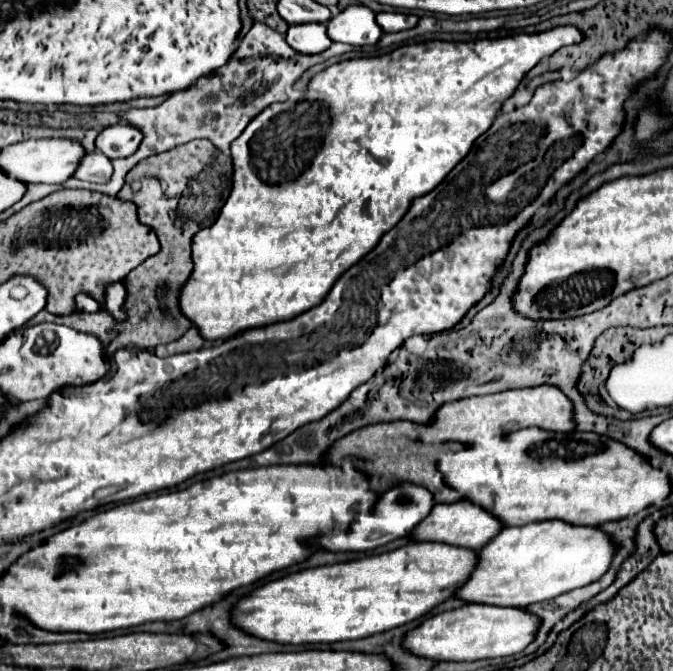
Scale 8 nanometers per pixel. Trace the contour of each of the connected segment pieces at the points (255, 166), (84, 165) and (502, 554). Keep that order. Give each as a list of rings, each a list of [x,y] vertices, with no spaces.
[[[556,27],[544,33],[534,35],[514,35],[502,39],[476,39],[476,41],[424,41],[396,47],[392,53],[378,55],[378,57],[360,57],[360,59],[346,59],[326,67],[324,71],[316,73],[308,89],[304,93],[304,101],[314,107],[298,107],[292,101],[274,103],[266,107],[252,123],[244,129],[244,133],[232,143],[232,161],[234,161],[234,179],[232,191],[226,205],[220,211],[216,223],[200,233],[196,233],[192,241],[192,259],[194,271],[192,279],[188,279],[188,287],[184,287],[184,295],[180,295],[180,309],[188,319],[198,327],[200,335],[208,341],[216,339],[230,339],[244,329],[262,327],[264,323],[276,323],[280,319],[292,319],[292,315],[300,315],[316,305],[322,303],[326,291],[332,289],[334,281],[352,265],[356,265],[368,251],[372,251],[380,237],[390,231],[408,211],[412,199],[426,195],[432,191],[458,163],[468,155],[474,141],[492,125],[494,117],[502,109],[502,103],[512,97],[520,81],[526,73],[544,57],[550,57],[564,45],[580,43],[584,35],[576,27]]]
[[[100,151],[88,153],[80,159],[74,177],[82,181],[92,181],[92,183],[106,183],[112,175],[112,161],[108,157],[100,155]]]
[[[558,519],[508,527],[476,551],[476,567],[468,581],[454,591],[454,597],[498,607],[526,607],[554,599],[600,579],[610,567],[614,551],[616,545],[598,527],[564,525]]]

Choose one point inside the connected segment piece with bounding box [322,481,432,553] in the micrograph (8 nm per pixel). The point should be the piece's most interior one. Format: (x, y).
(399, 509)

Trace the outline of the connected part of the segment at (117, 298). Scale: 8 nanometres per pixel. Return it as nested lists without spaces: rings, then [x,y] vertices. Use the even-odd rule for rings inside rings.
[[[122,283],[108,285],[108,291],[106,291],[106,309],[108,309],[108,313],[112,313],[112,317],[116,321],[124,321],[126,319],[126,311],[122,309],[124,301],[126,301],[126,287]]]

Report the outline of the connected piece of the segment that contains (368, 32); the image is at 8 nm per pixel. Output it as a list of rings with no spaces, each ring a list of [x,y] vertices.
[[[350,5],[326,23],[328,37],[332,41],[350,45],[374,45],[382,37],[374,13],[364,5]]]

